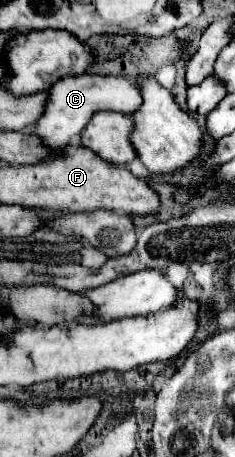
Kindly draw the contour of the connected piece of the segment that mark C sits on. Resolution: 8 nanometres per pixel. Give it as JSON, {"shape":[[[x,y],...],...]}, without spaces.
{"shape":[[[77,75],[63,77],[55,81],[47,89],[47,105],[41,117],[35,123],[35,135],[41,139],[45,147],[63,147],[63,145],[79,145],[79,135],[89,123],[89,117],[95,111],[117,111],[117,113],[133,113],[141,105],[141,91],[137,89],[135,79],[129,77],[113,77],[113,75]]]}

